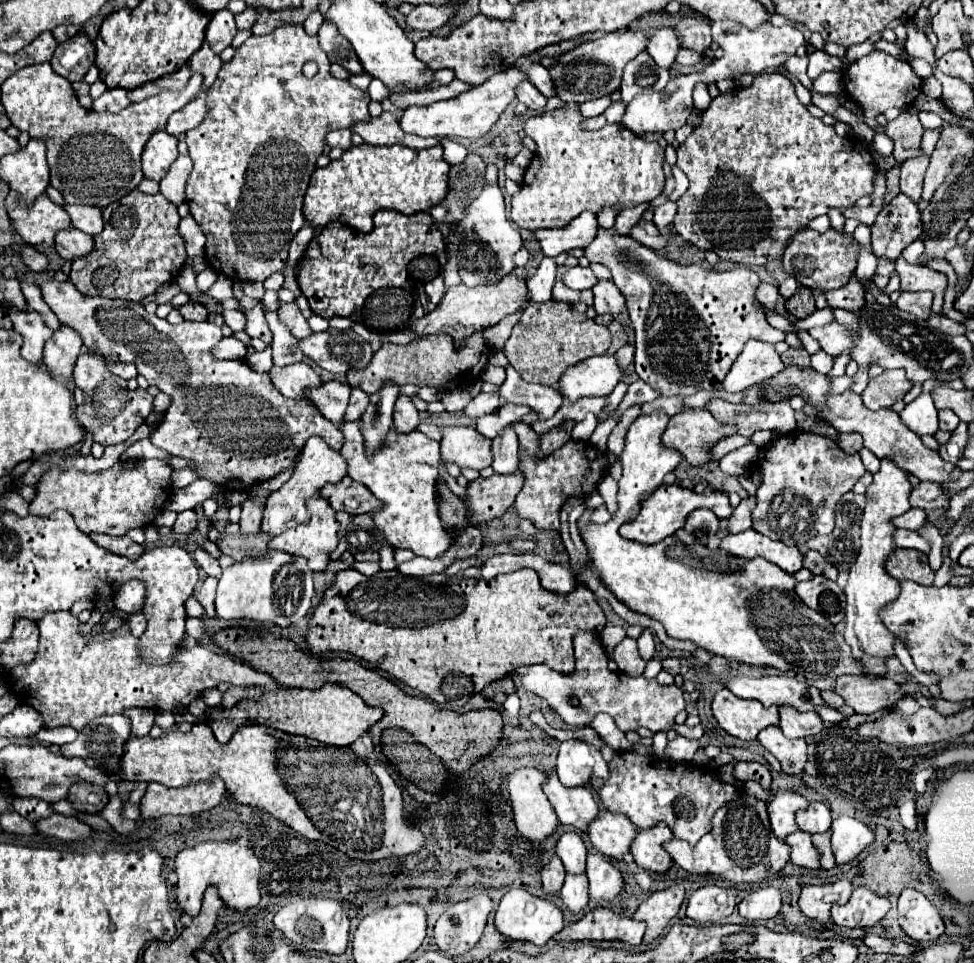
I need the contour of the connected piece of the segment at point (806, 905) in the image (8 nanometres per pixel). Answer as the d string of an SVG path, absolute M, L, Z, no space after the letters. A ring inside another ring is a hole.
M840 878L834 884L826 884L826 886L804 886L800 900L798 900L798 906L806 918L816 920L822 928L834 930L842 938L862 940L866 936L866 930L850 934L848 930L838 928L836 924L830 924L832 922L830 908L834 904L846 904L850 900L850 894L852 894L852 884L846 878Z

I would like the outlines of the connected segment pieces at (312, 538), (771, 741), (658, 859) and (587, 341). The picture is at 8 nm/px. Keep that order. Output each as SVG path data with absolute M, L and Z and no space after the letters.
M310 498L308 510L312 514L312 518L310 518L308 524L290 528L284 534L274 536L270 540L270 544L268 544L268 548L270 550L282 550L282 552L288 552L288 554L306 558L310 570L324 572L326 566L328 566L328 562L330 562L330 552L334 552L336 546L338 546L338 520L336 520L336 512L330 506L330 502L324 500L324 498Z
M770 726L758 734L760 744L782 764L784 774L796 776L806 766L806 742L802 738L788 740L778 726Z
M664 822L652 826L650 830L638 830L636 840L632 844L632 856L636 864L644 870L666 874L672 866L672 858L664 850L664 842L668 842L670 838L672 832Z
M548 300L542 304L532 302L524 308L502 352L526 382L556 386L568 366L590 356L606 354L610 340L606 326L600 326L586 314L576 312L572 304Z

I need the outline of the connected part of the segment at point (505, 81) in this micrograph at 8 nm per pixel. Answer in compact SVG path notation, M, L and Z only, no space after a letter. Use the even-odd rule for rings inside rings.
M506 70L500 74L494 74L490 80L486 80L480 86L474 86L472 90L460 94L454 100L444 100L444 102L434 102L430 106L408 106L402 114L402 118L398 120L402 130L408 134L416 134L416 136L438 136L438 138L480 138L484 136L494 122L500 118L500 114L506 110L506 106L510 102L514 102L516 94L516 86L518 82L528 80L526 74L522 74L520 70Z

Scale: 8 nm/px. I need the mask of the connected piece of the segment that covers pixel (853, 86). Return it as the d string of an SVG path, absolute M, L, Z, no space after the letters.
M872 50L868 56L852 62L846 70L846 80L848 82L844 82L844 90L848 92L848 96L856 100L862 110L872 108L878 112L886 112L888 108L910 106L918 98L922 86L922 78L912 70L908 62L900 62L880 50Z

